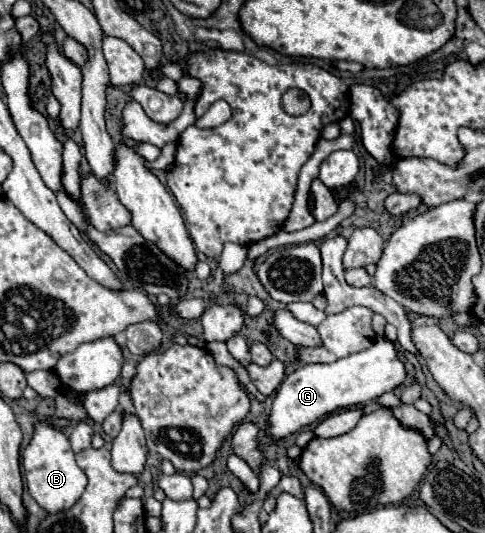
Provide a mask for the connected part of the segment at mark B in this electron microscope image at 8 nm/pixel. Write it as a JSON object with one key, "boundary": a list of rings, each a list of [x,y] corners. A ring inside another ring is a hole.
{"boundary":[[[47,420],[39,422],[35,426],[35,434],[33,434],[29,446],[23,450],[23,472],[25,472],[29,494],[49,514],[69,510],[79,500],[79,496],[83,494],[83,490],[87,486],[87,476],[77,466],[69,440],[65,438],[65,434],[59,428],[53,428]]]}

